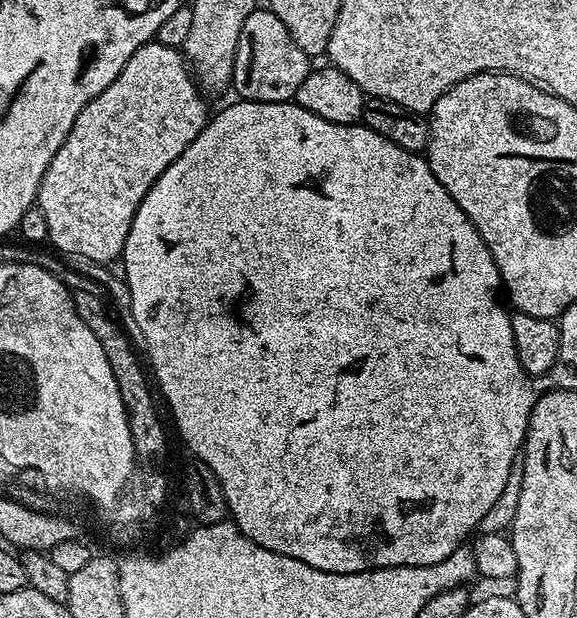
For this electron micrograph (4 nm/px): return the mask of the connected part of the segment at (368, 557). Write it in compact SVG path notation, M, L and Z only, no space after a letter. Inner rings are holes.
M233 100L233 103L231 103L231 104L230 104L230 106L225 106L225 107L223 107L223 108L222 108L222 110L221 110L221 111L219 111L219 112L218 112L218 114L217 114L217 111L216 111L216 113L214 113L214 114L213 114L213 115L212 115L212 117L210 117L210 120L209 120L209 123L207 123L207 125L206 125L206 126L205 126L205 127L204 127L204 128L203 128L203 132L199 132L199 136L195 136L195 140L191 140L191 144L190 144L190 145L189 145L189 147L187 147L187 148L186 148L186 150L184 150L184 151L183 151L183 152L182 152L182 154L181 154L181 155L179 155L179 156L178 156L178 157L177 157L177 158L176 158L176 159L175 159L175 160L174 160L174 161L173 161L173 163L171 163L171 165L169 165L169 166L168 166L168 168L166 168L166 170L165 170L165 171L164 171L164 172L163 172L163 176L159 176L159 180L155 180L155 184L151 184L151 188L150 188L150 189L149 189L149 191L148 191L148 192L147 192L147 196L143 196L143 200L142 200L142 201L141 201L141 203L140 203L140 204L139 204L139 208L138 208L138 209L137 209L137 211L136 211L136 212L135 212L135 220L131 220L131 232L127 232L127 240L126 240L126 241L125 241L125 249L124 249L124 251L123 251L123 263L124 263L124 262L125 262L125 273L123 273L123 279L124 279L124 282L125 282L125 283L126 283L126 285L127 285L127 286L128 286L128 291L129 291L129 307L128 307L128 309L127 309L127 310L137 310L137 322L141 322L141 330L145 330L145 338L149 338L149 350L153 350L153 359L152 359L152 360L151 360L151 361L150 361L150 362L149 362L149 363L148 363L148 365L149 365L149 366L150 366L150 367L151 367L151 374L152 374L152 377L153 377L153 378L154 378L154 379L155 379L155 386L156 386L156 389L157 389L157 390L158 390L158 391L159 391L159 394L160 394L160 397L161 397L161 398L162 398L162 399L163 399L163 402L164 402L164 398L163 398L163 397L165 397L165 402L166 402L166 404L167 404L167 405L169 405L169 410L170 410L170 412L171 412L171 413L173 413L173 422L174 422L174 424L175 424L175 425L177 425L177 430L178 430L178 432L179 432L179 433L181 433L181 438L182 438L182 440L183 440L183 441L185 441L185 442L186 442L186 444L187 444L187 445L189 445L189 450L190 450L190 452L191 452L191 453L193 453L193 455L192 455L192 457L193 457L193 458L194 458L194 459L196 459L196 461L199 461L199 462L205 462L205 463L206 463L206 464L207 464L207 468L211 468L211 472L215 472L215 476L216 476L216 477L217 477L217 479L218 479L218 480L219 480L219 484L220 484L220 485L221 485L221 487L222 487L222 488L223 488L223 496L224 496L224 497L225 497L225 499L226 499L226 500L227 500L227 504L228 504L228 505L229 505L229 512L228 512L228 517L229 517L229 518L230 518L230 519L231 519L231 520L232 520L232 522L233 522L233 523L235 523L235 525L237 525L237 526L238 526L238 527L239 527L239 528L240 528L240 530L241 530L241 531L242 531L242 532L243 532L243 536L247 536L247 537L248 537L248 538L250 538L250 539L251 539L251 540L255 540L255 544L259 544L259 545L260 545L260 546L262 546L262 547L263 547L263 548L267 548L267 549L268 549L268 550L270 550L270 551L271 551L271 552L279 552L279 553L280 553L280 554L286 554L286 555L287 555L287 556L291 556L291 557L292 557L292 558L294 558L294 559L295 559L295 560L303 560L303 564L311 564L311 568L315 568L315 569L316 569L316 570L322 570L322 571L323 571L323 572L331 572L331 573L332 573L332 574L358 574L358 573L359 573L359 572L363 572L363 571L364 571L364 570L378 570L378 569L379 569L379 568L383 568L383 567L384 567L384 566L426 566L426 565L427 565L427 564L439 564L439 560L447 560L447 556L451 556L451 552L455 552L455 551L456 551L456 550L458 550L458 549L459 549L459 547L461 547L461 546L464 546L464 545L466 545L466 542L467 542L467 539L465 539L465 537L467 537L467 536L468 536L468 534L469 534L469 533L471 533L471 532L472 532L472 530L474 530L474 531L476 531L476 530L477 530L477 529L478 529L478 527L480 527L480 524L481 524L481 521L482 521L482 520L483 520L483 516L487 516L487 512L488 512L488 510L490 510L490 508L492 508L492 506L494 506L494 505L495 505L495 500L499 500L499 496L500 496L500 494L501 494L501 493L502 493L502 492L503 492L503 488L504 488L504 487L505 487L505 486L506 486L506 485L507 485L507 476L511 476L511 472L512 472L512 471L513 471L513 469L514 469L514 468L515 468L515 467L516 467L516 466L517 466L517 465L518 465L518 462L519 462L519 455L520 455L520 454L521 454L521 453L522 453L522 450L523 450L523 447L524 447L524 445L525 445L525 433L526 433L526 432L527 432L527 431L528 431L528 430L529 430L529 417L530 417L530 416L531 416L531 412L532 412L532 411L533 411L533 409L534 409L534 408L535 408L535 404L536 404L536 402L534 402L534 400L533 400L533 390L529 390L529 382L527 382L527 381L526 381L526 379L527 379L527 378L528 378L528 377L529 377L529 375L530 375L530 374L529 374L529 373L528 373L528 372L526 372L526 370L525 370L525 369L524 369L524 368L523 368L523 364L519 364L519 356L518 356L518 355L517 355L517 353L516 353L516 352L515 352L515 336L514 336L514 335L513 335L513 333L512 333L512 332L511 332L511 314L510 314L510 311L509 311L509 310L508 310L508 309L506 309L506 310L507 310L507 311L505 311L505 310L504 310L504 308L503 308L503 307L501 307L501 302L500 302L500 300L499 300L499 299L497 299L497 290L498 290L498 294L499 294L499 291L500 291L500 290L501 290L501 289L502 289L502 284L501 284L501 273L499 273L499 271L497 271L497 265L496 265L496 264L495 264L495 260L494 260L494 259L493 259L493 257L492 257L492 256L491 256L491 252L490 252L490 251L489 251L489 249L488 249L488 248L487 248L487 244L483 244L483 236L479 236L479 232L478 232L478 231L477 231L477 229L476 229L476 228L475 228L475 224L471 224L471 220L470 220L470 219L469 219L469 218L468 218L468 217L467 217L467 215L465 215L465 213L464 213L464 212L463 212L463 208L459 208L459 204L455 204L455 200L451 200L451 196L450 196L450 195L449 195L449 193L448 193L448 192L447 192L447 188L443 188L443 184L439 184L439 180L438 180L438 179L437 179L437 178L436 178L436 176L434 176L434 175L433 175L433 173L432 173L432 172L431 172L431 168L430 168L430 167L429 167L429 163L428 163L428 161L426 161L426 159L425 159L425 158L424 158L424 157L422 157L422 155L421 155L421 154L420 154L420 153L417 153L417 152L414 152L414 151L412 151L412 150L404 150L404 149L403 149L403 148L399 148L399 144L391 144L391 140L383 140L383 136L379 136L379 132L375 132L375 131L374 131L374 130L372 130L372 129L371 129L371 128L367 128L367 127L366 127L366 126L364 126L364 124L354 124L354 125L352 125L352 126L344 126L344 125L343 125L343 124L331 124L331 123L330 123L330 122L328 122L328 121L327 121L327 120L323 120L323 119L322 119L322 118L320 118L320 117L319 117L319 116L315 116L315 112L307 112L307 111L306 111L306 110L305 110L305 109L303 109L303 107L301 107L301 106L298 106L298 105L297 105L297 103L296 103L296 101L293 101L293 100L290 100L290 101L287 101L287 102L247 102L247 101L244 101L244 100Z

